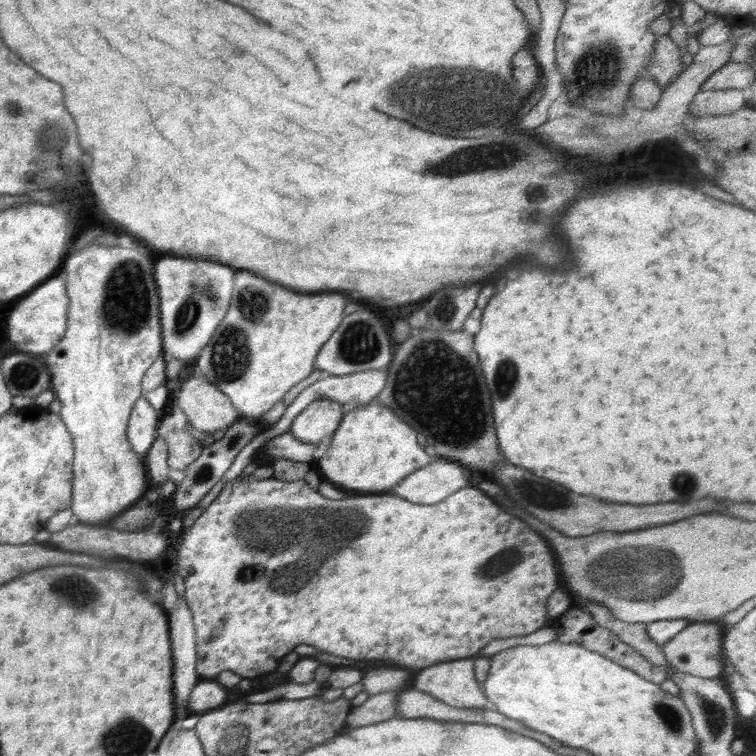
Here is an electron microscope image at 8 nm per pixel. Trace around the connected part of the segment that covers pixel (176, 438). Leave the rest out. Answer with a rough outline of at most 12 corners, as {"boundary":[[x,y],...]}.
{"boundary":[[188,429],[168,431],[171,469],[185,470],[204,447]]}

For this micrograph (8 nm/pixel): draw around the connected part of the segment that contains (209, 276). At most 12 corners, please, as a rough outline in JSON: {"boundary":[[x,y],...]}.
{"boundary":[[160,255],[164,354],[196,359],[220,326],[232,272]]}

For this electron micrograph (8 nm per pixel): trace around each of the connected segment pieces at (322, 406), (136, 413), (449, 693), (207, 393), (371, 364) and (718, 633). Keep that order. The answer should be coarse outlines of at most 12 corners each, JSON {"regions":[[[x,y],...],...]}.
{"regions":[[[314,400],[289,432],[318,445],[334,434],[345,412],[332,400]],[[142,397],[132,407],[127,439],[146,456],[161,413]],[[474,658],[423,668],[414,689],[456,708],[488,705]],[[195,371],[173,405],[196,433],[226,430],[242,415]],[[354,312],[320,347],[315,368],[338,376],[386,369],[390,338]],[[688,623],[661,645],[677,671],[714,679],[724,670],[724,628]]]}

